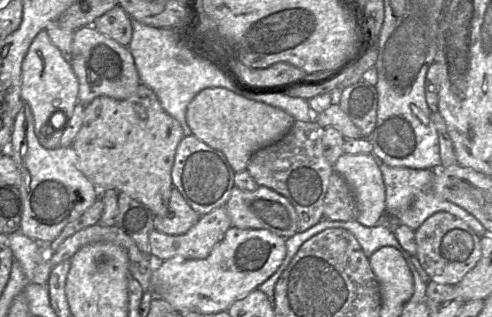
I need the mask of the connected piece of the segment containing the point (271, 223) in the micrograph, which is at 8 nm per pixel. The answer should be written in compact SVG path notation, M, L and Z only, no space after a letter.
M234 186L225 208L233 227L269 230L284 239L298 231L298 216L293 205L283 195L265 186L254 191L243 191Z

